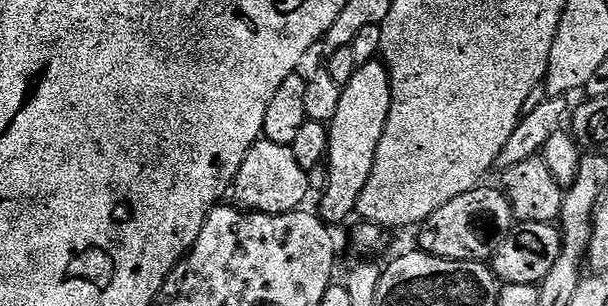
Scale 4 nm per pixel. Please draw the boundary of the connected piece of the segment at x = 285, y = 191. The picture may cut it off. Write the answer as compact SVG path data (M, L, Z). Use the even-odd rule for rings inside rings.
M262 137L254 143L243 165L238 169L231 195L238 199L236 202L246 212L262 211L265 215L282 215L298 210L304 204L301 202L311 195L309 172L302 169L299 161L295 161L292 147L275 145L270 139Z

